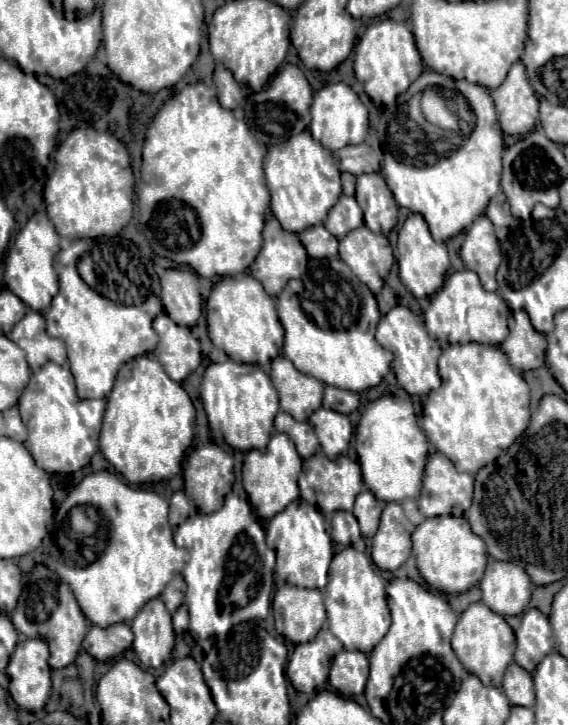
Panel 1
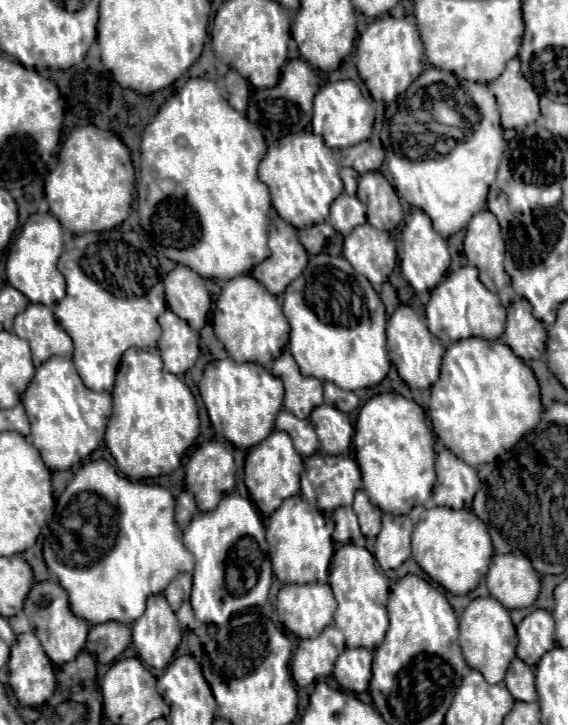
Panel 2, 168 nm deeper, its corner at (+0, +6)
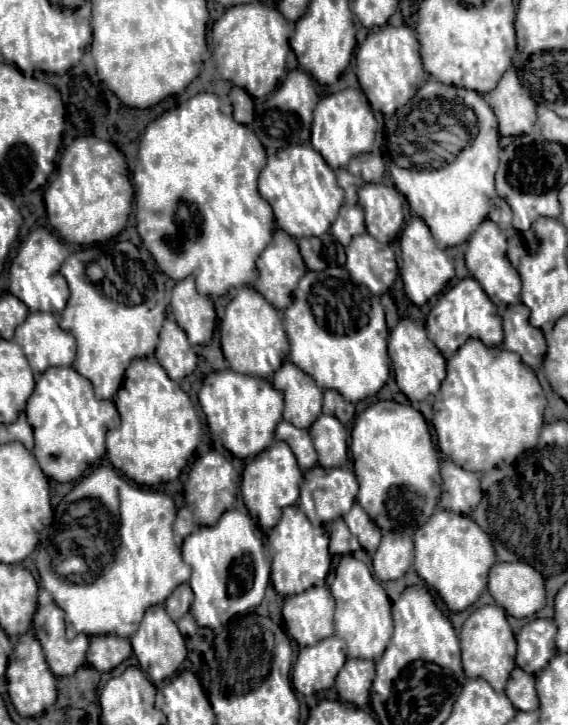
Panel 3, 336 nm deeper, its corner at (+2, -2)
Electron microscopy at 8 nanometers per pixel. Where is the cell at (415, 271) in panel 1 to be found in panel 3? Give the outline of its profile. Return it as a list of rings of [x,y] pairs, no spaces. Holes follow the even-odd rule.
[[[414,216],[406,224],[406,228],[402,230],[400,250],[402,250],[402,270],[400,270],[400,276],[402,276],[402,282],[404,282],[404,292],[416,306],[422,306],[432,296],[442,292],[446,282],[454,276],[454,264],[446,256],[446,252],[436,246],[436,242],[434,242],[434,238],[430,234],[430,228],[418,216]]]

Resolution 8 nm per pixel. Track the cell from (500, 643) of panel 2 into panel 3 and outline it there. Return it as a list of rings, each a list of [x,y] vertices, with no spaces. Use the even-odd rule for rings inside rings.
[[[482,606],[470,614],[460,630],[462,666],[468,678],[484,678],[496,692],[504,692],[506,680],[516,662],[516,640],[506,620],[506,612],[500,606]]]

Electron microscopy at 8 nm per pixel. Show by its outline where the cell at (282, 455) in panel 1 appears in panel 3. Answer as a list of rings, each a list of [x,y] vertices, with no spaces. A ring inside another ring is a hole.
[[[274,442],[272,446],[262,450],[262,454],[258,454],[252,462],[246,464],[242,474],[242,498],[250,516],[256,520],[262,532],[268,532],[272,526],[276,526],[282,508],[296,504],[300,482],[302,470],[298,468],[298,462],[286,442]]]

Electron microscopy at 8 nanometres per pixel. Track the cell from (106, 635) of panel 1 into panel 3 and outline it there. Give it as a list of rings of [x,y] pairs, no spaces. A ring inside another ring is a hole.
[[[94,636],[90,638],[88,648],[88,664],[98,672],[108,672],[124,662],[132,654],[130,640],[118,636]]]

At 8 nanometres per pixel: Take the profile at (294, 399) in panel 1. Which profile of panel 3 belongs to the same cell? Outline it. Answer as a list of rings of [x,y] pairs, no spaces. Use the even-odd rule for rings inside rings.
[[[284,362],[272,380],[274,388],[284,394],[284,420],[310,428],[314,418],[322,414],[322,390],[292,362]]]

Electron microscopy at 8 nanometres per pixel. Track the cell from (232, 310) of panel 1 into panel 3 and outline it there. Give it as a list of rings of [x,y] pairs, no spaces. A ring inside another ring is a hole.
[[[242,286],[232,294],[220,320],[220,344],[230,368],[240,374],[270,378],[288,356],[288,338],[282,326],[280,312],[270,306],[254,288]]]

